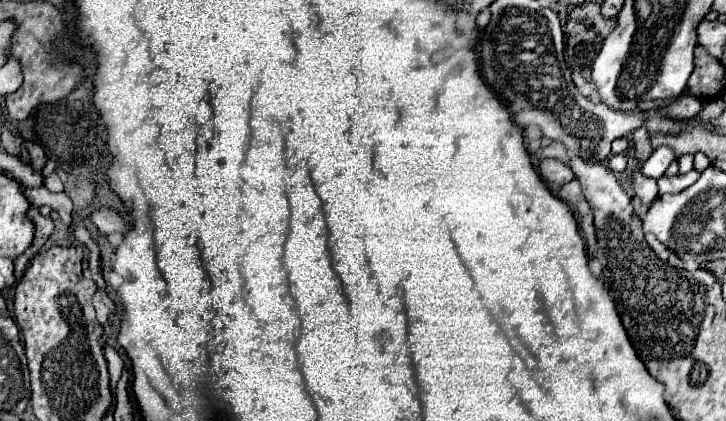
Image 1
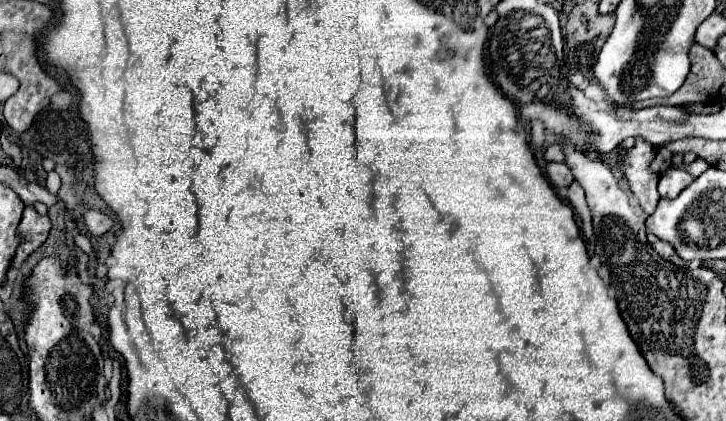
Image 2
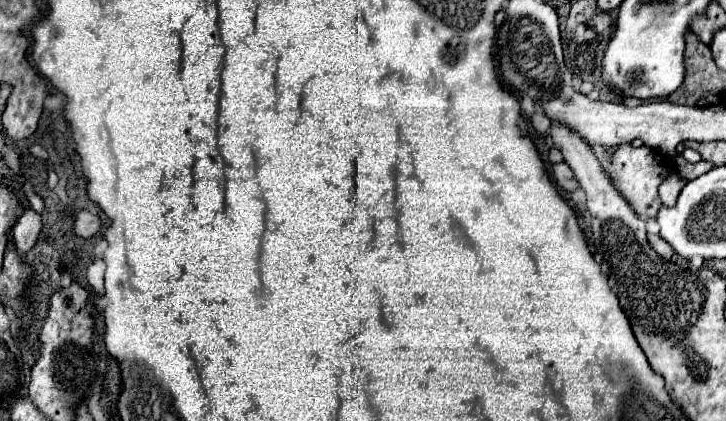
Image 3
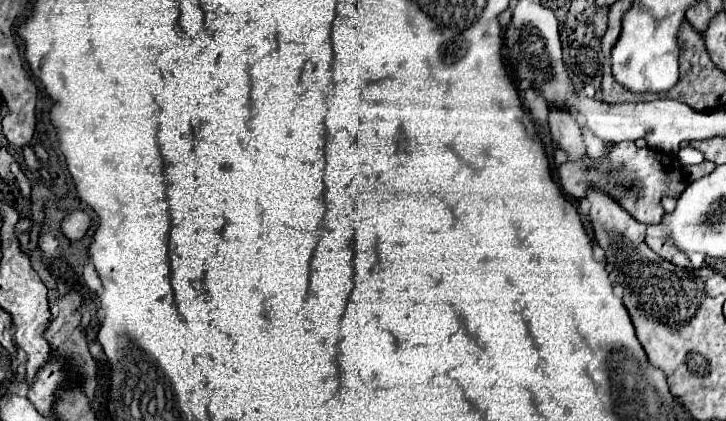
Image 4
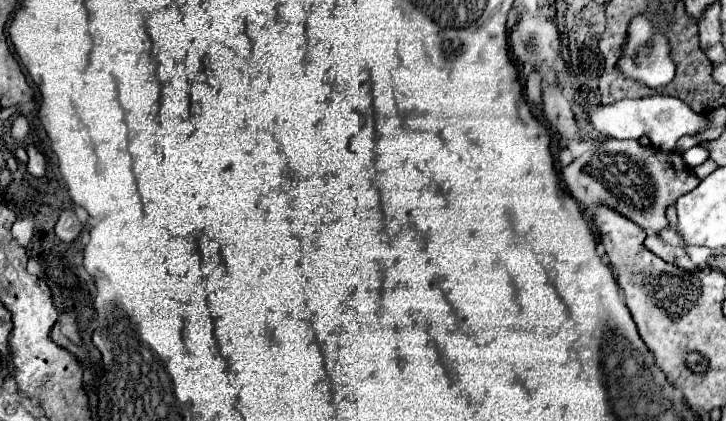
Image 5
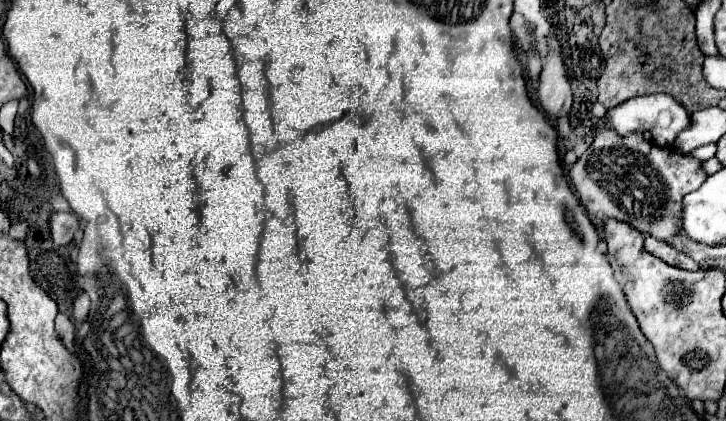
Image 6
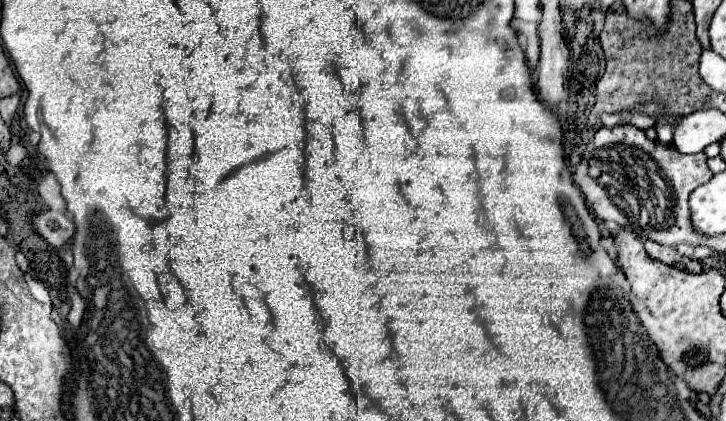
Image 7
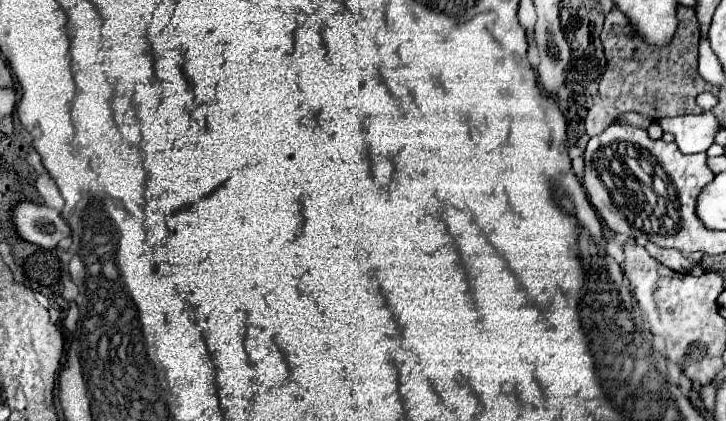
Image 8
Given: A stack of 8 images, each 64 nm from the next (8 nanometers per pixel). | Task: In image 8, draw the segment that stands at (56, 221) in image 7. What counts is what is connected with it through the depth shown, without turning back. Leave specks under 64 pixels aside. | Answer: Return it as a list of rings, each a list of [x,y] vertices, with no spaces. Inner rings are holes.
[[[20,200],[10,208],[10,220],[16,236],[28,244],[52,250],[60,240],[68,238],[68,224],[60,220],[60,212],[42,204]]]

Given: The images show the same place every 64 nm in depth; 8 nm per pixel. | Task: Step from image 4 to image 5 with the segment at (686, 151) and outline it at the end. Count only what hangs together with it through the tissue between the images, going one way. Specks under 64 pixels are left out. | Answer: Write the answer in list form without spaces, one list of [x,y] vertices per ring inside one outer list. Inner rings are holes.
[[[694,146],[694,148],[690,148],[690,150],[682,152],[682,154],[684,154],[684,160],[686,160],[692,168],[694,168],[694,166],[700,166],[700,164],[706,162],[708,156],[710,156],[708,148],[704,148],[704,146]]]

